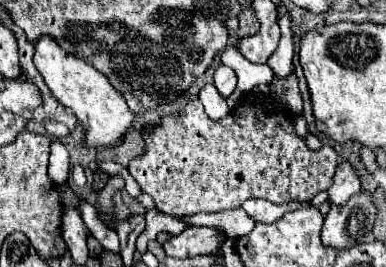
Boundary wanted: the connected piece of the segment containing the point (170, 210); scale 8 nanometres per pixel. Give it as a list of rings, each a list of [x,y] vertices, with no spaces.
[[[243,96],[239,106],[223,120],[209,120],[199,108],[199,100],[193,98],[179,116],[167,116],[147,136],[147,152],[129,164],[131,176],[137,180],[143,192],[151,194],[157,210],[169,216],[191,216],[197,212],[219,212],[227,208],[239,208],[247,198],[263,198],[273,204],[287,202],[311,202],[317,192],[331,186],[331,178],[337,170],[337,152],[331,146],[309,150],[293,130],[293,120],[279,108],[273,114],[265,108],[257,96]]]

